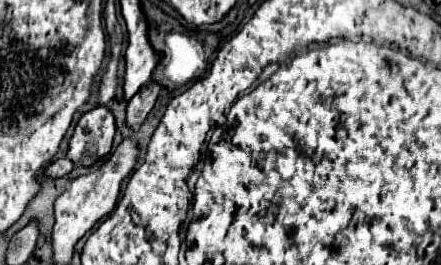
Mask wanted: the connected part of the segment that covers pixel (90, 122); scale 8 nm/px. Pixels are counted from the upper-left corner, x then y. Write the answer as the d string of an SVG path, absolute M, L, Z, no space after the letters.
M96 106L94 110L86 112L76 124L66 158L76 166L90 168L96 160L104 158L110 152L114 132L116 124L112 112L104 106Z

